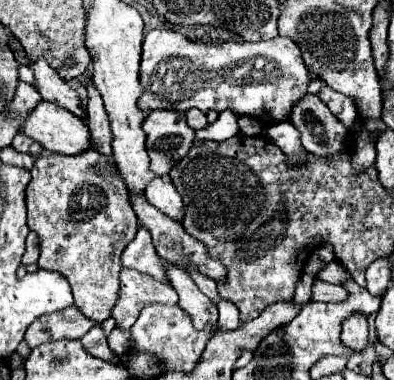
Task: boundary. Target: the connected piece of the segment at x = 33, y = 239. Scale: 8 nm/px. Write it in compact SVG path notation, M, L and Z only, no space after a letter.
M31 231L31 233L27 235L27 251L25 251L22 257L22 264L29 265L37 263L39 255L39 239L37 239L37 235Z

